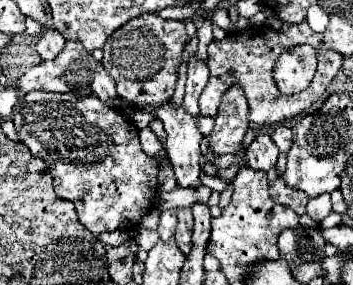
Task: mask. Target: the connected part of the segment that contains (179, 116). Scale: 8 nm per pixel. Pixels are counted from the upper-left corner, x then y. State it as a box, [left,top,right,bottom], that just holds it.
[150,101,202,187]

